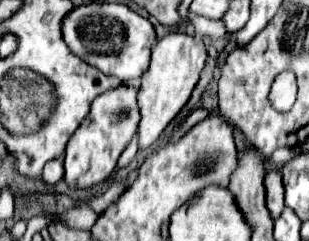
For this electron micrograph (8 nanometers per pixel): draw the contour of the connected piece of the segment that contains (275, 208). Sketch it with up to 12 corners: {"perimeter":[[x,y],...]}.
{"perimeter":[[279,172],[265,176],[265,202],[275,220],[285,206]]}

